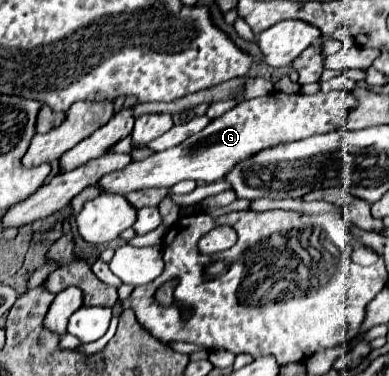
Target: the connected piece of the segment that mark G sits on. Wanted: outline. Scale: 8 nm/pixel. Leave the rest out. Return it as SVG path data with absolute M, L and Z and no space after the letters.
M330 91L330 93L270 93L264 97L256 97L252 101L244 101L232 111L226 111L222 117L214 119L204 131L192 135L184 143L166 149L162 153L154 153L142 161L130 163L124 171L110 173L100 179L100 187L108 193L126 195L136 189L146 187L166 187L170 189L174 183L184 179L214 183L226 177L234 163L242 159L250 159L258 151L266 147L276 147L278 143L292 143L298 139L306 139L310 135L330 133L346 125L346 115L358 107L358 101L348 91Z

